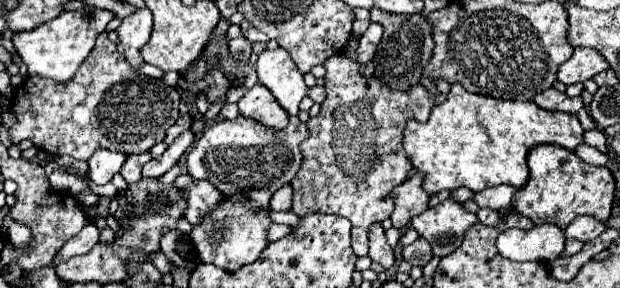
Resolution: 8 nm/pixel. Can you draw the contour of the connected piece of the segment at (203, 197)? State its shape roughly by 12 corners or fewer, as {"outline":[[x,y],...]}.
{"outline":[[199,180],[185,190],[191,226],[227,200],[213,184]]}

